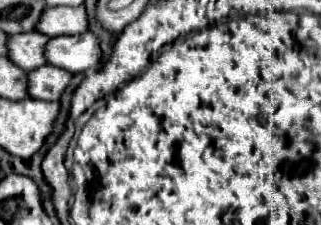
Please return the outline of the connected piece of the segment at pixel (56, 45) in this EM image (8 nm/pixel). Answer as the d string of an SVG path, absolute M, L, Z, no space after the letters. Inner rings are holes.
M76 34L76 36L62 36L52 38L46 44L46 60L52 66L60 66L64 70L70 70L72 74L88 72L90 68L96 68L102 60L102 48L96 34Z

